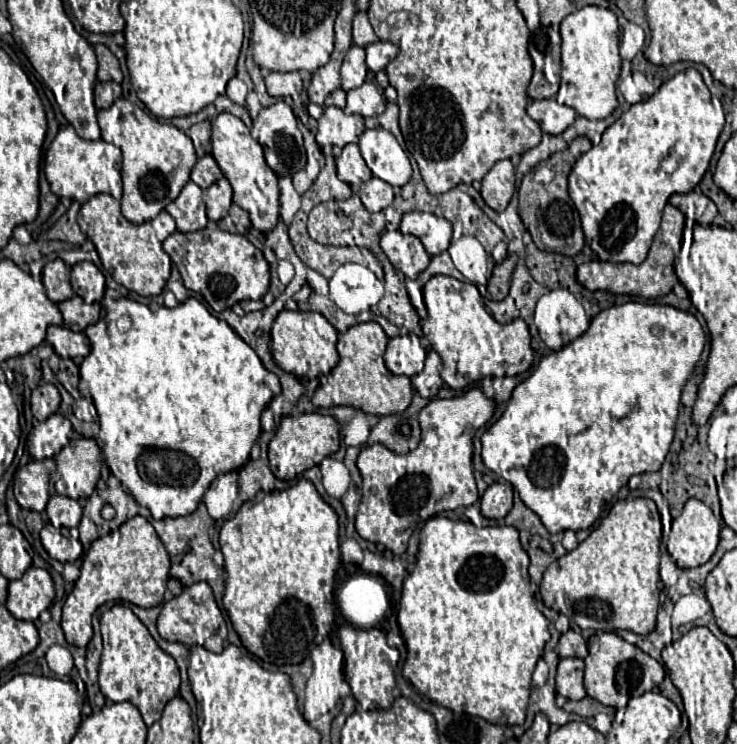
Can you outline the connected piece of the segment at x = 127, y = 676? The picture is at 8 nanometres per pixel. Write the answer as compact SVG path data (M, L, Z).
M114 604L100 620L104 652L100 660L100 690L112 702L132 702L144 722L152 726L160 716L168 700L178 694L180 674L172 656L166 656L158 648L156 640L150 636L148 628L138 620L138 616L124 604Z

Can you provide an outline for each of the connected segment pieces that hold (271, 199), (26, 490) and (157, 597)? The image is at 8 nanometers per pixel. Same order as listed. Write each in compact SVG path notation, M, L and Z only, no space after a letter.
M220 112L212 120L210 142L212 142L212 156L234 190L234 204L238 204L250 214L252 226L256 230L264 234L270 232L280 218L280 204L278 204L280 192L278 192L278 178L268 168L260 144L250 136L250 130L246 128L246 124L228 112Z
M34 460L28 462L24 468L18 470L18 480L20 480L20 492L28 500L28 508L34 512L44 512L50 492L48 492L48 480L50 472L56 468L54 460Z
M134 516L128 522L124 522L116 530L116 534L96 538L84 556L80 578L76 580L74 590L68 594L62 608L62 630L66 634L68 644L86 646L90 642L92 614L104 602L122 600L132 602L140 608L158 606L166 592L168 570L170 570L168 552L162 546L152 524L142 516Z

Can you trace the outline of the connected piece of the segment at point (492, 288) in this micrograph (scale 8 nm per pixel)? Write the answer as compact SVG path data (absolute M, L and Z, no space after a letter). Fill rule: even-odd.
M510 254L502 264L496 264L492 278L488 280L488 298L504 300L508 296L510 280L512 280L512 272L516 268L516 262L518 262L518 256Z

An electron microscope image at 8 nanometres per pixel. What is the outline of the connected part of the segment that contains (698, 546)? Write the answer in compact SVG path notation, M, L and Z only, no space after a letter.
M690 498L686 502L682 514L676 520L672 520L672 532L668 538L668 552L680 568L702 566L716 552L716 546L720 541L719 534L720 522L714 518L712 510L704 502L700 502L698 498Z

